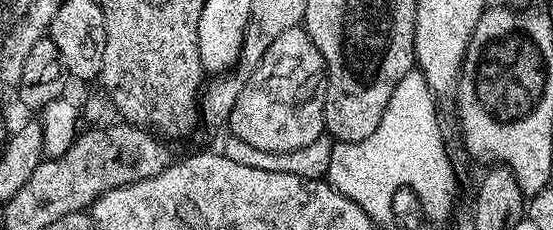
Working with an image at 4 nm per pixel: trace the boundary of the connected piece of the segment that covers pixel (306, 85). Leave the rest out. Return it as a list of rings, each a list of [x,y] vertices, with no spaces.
[[[301,25],[293,26],[288,32],[280,32],[276,40],[264,52],[256,72],[244,84],[236,104],[232,108],[228,119],[233,133],[246,142],[258,146],[262,150],[289,151],[302,149],[323,137],[326,129],[324,116],[324,100],[326,99],[326,65],[320,56],[320,48],[312,44],[305,29]]]

